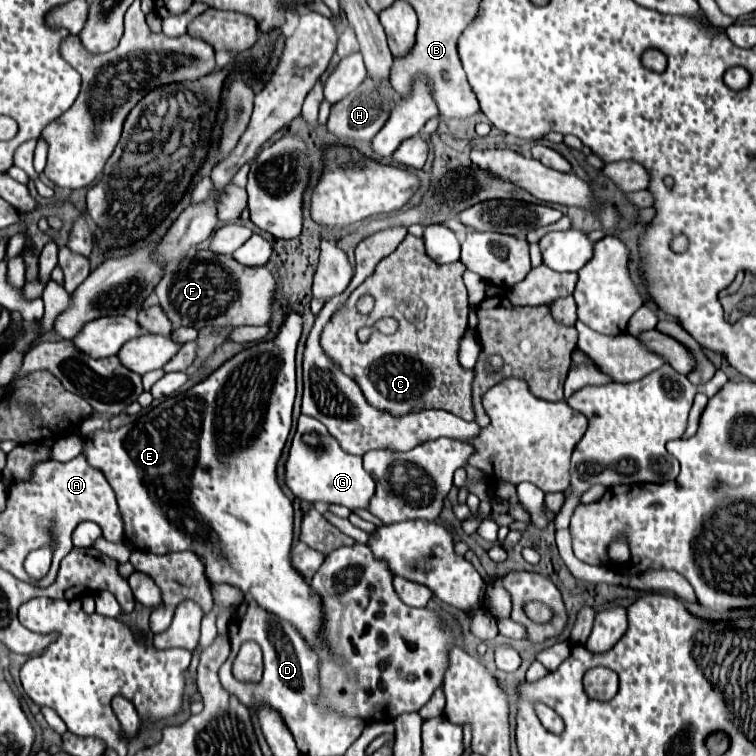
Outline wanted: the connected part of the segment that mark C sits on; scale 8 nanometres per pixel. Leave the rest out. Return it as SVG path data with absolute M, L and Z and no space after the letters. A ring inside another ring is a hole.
M407 235L395 253L391 257L385 257L375 273L367 277L341 305L331 321L325 325L321 333L321 349L331 357L331 361L347 373L355 383L361 387L367 403L381 413L389 413L391 417L401 417L413 411L421 409L443 409L449 411L465 421L473 421L473 403L471 403L471 381L473 381L473 371L465 371L455 353L459 351L459 339L463 337L467 329L467 315L469 315L469 303L467 303L467 289L463 283L463 271L465 267L455 261L451 265L435 265L423 249L423 241L419 237ZM361 295L371 295L375 299L375 307L369 315L361 315L355 309L355 303ZM381 317L393 317L397 319L399 327L395 335L381 335L381 333L371 333L367 341L357 339L357 331L361 327L371 327L377 319Z

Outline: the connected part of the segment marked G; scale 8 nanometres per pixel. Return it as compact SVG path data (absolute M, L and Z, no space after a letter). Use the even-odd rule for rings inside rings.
M307 415L299 417L299 425L285 461L285 483L295 497L309 503L339 503L349 509L367 509L375 493L373 477L363 469L361 457L345 453L339 443L329 435L327 427Z

